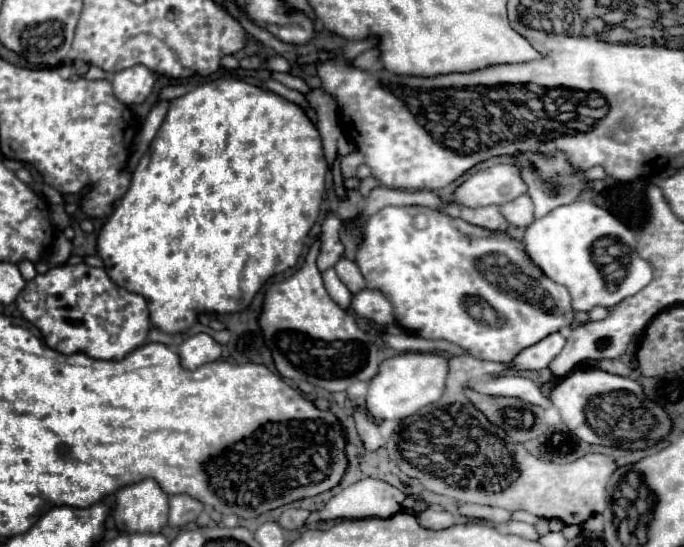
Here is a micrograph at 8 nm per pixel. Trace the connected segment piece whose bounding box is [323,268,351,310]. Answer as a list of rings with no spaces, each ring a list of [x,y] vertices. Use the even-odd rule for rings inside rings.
[[[327,268],[327,270],[323,272],[323,284],[325,284],[329,296],[339,304],[339,308],[347,310],[347,308],[349,308],[349,300],[351,300],[351,292],[349,292],[347,286],[339,280],[339,276],[337,276],[337,272],[335,272],[333,268]]]

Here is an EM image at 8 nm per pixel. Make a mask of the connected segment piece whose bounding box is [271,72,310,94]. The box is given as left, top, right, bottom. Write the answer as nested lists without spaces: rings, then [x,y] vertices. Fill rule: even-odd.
[[[272,72],[271,78],[279,81],[290,89],[297,90],[302,94],[306,94],[309,91],[309,86],[301,77],[292,75],[290,73],[275,73]]]

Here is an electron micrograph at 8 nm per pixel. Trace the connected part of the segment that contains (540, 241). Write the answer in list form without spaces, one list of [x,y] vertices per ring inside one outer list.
[[[591,200],[565,204],[551,210],[543,218],[537,218],[531,226],[527,226],[523,242],[529,258],[553,282],[569,290],[575,310],[589,312],[595,306],[611,308],[623,298],[637,294],[653,278],[649,262],[639,258],[637,250],[617,250],[635,248],[635,232]]]

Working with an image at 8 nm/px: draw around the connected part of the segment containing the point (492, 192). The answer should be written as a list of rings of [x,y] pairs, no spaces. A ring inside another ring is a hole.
[[[497,164],[493,168],[471,174],[455,190],[455,202],[465,202],[465,206],[489,206],[489,204],[499,206],[509,200],[515,200],[517,196],[521,196],[525,192],[527,192],[527,184],[521,178],[521,166],[519,164]]]

